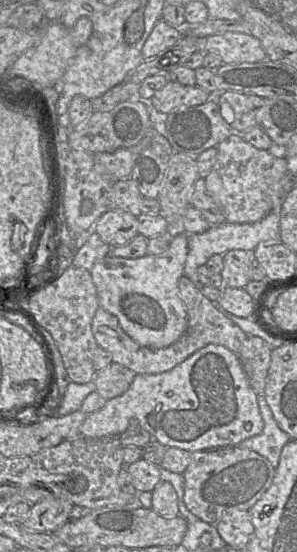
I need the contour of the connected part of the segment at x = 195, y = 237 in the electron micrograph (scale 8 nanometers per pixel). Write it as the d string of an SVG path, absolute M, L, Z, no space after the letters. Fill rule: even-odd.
M273 210L259 221L253 223L223 223L210 226L206 231L188 234L188 254L185 261L183 275L188 277L199 289L201 284L195 275L196 269L204 265L214 254L223 255L230 250L253 251L261 243L280 242L280 215Z

